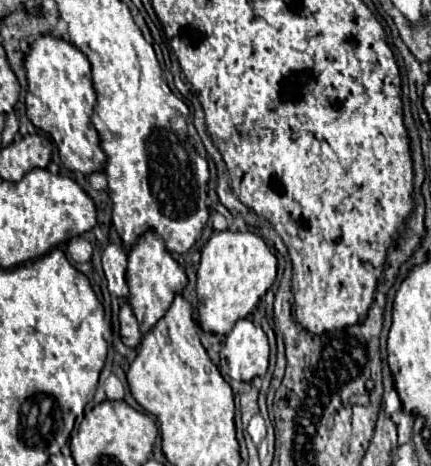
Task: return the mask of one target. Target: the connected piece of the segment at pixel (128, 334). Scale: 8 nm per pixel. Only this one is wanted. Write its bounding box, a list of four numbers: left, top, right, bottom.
[119,304,141,348]

